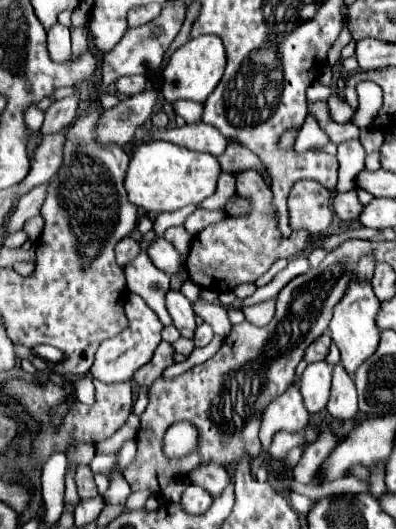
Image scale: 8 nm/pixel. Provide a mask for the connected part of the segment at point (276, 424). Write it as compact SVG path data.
M295 382L291 388L287 388L285 394L271 400L271 404L265 408L265 412L261 416L259 440L263 444L263 450L269 448L275 432L279 432L279 430L301 432L307 424L309 424L309 412L303 404L299 384Z

